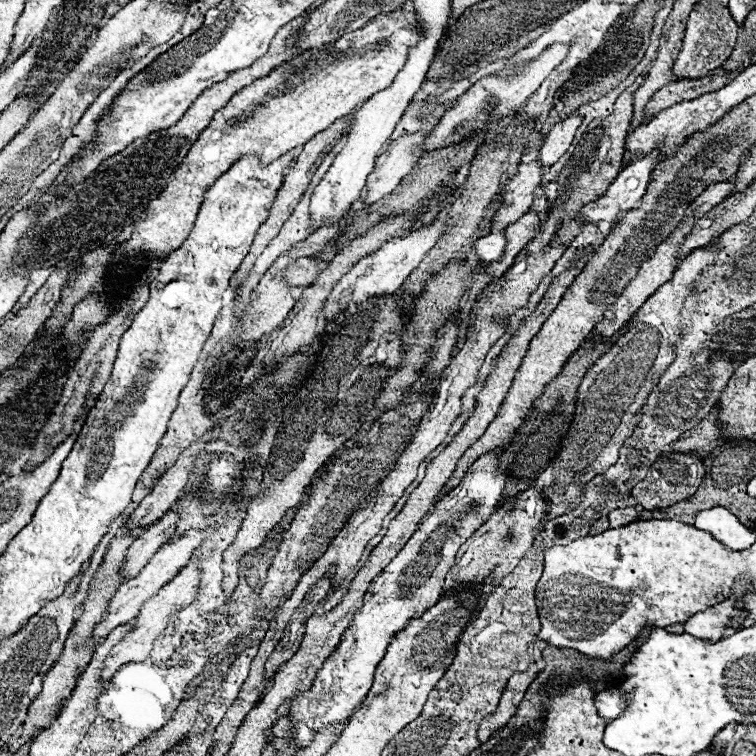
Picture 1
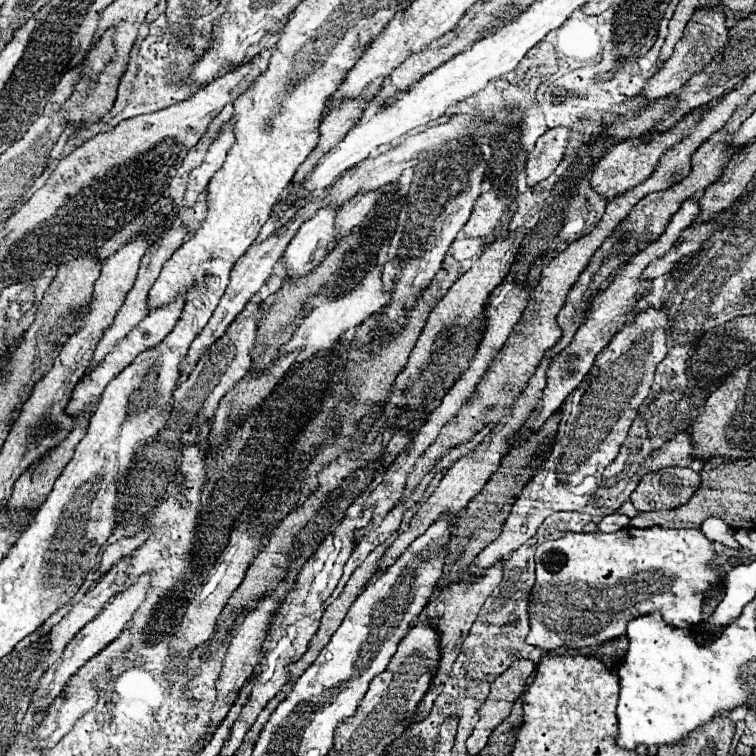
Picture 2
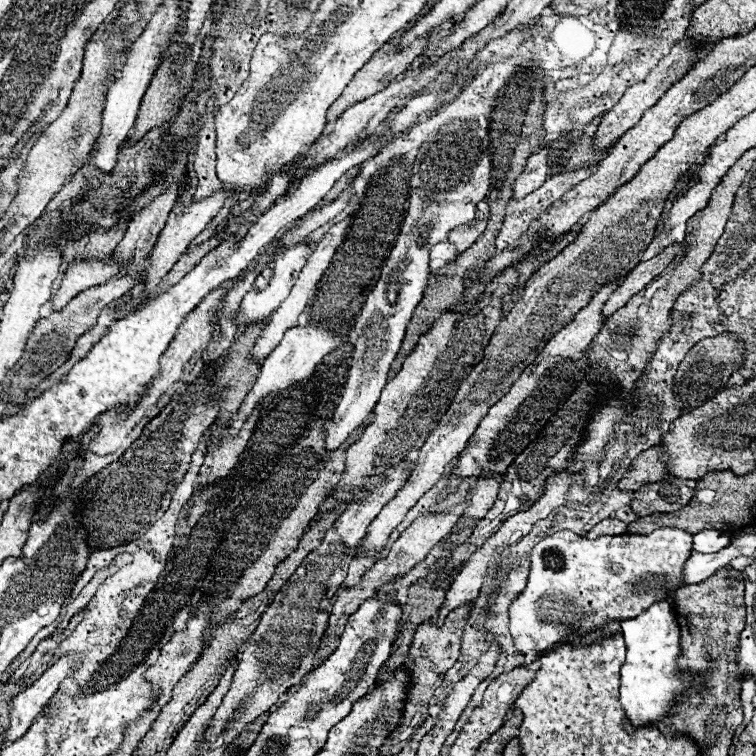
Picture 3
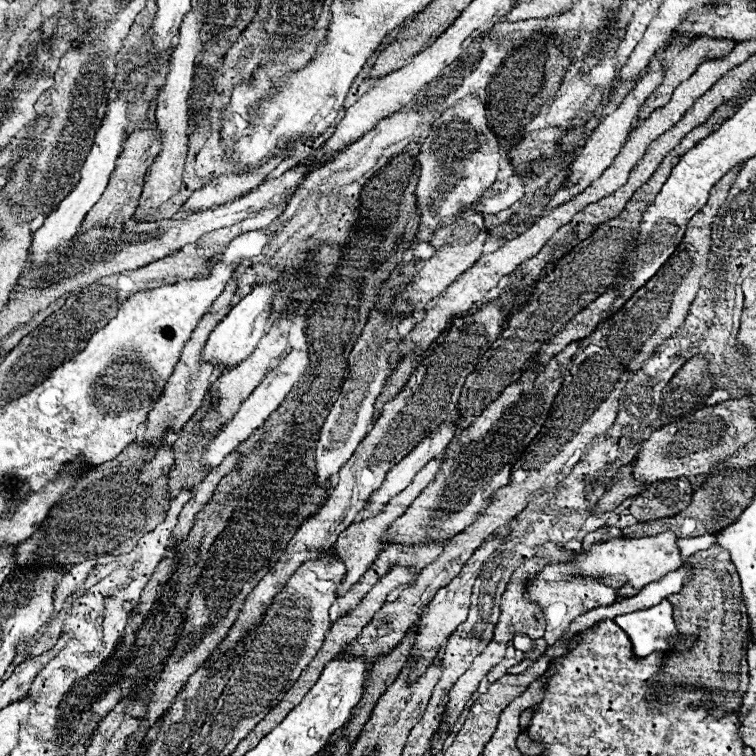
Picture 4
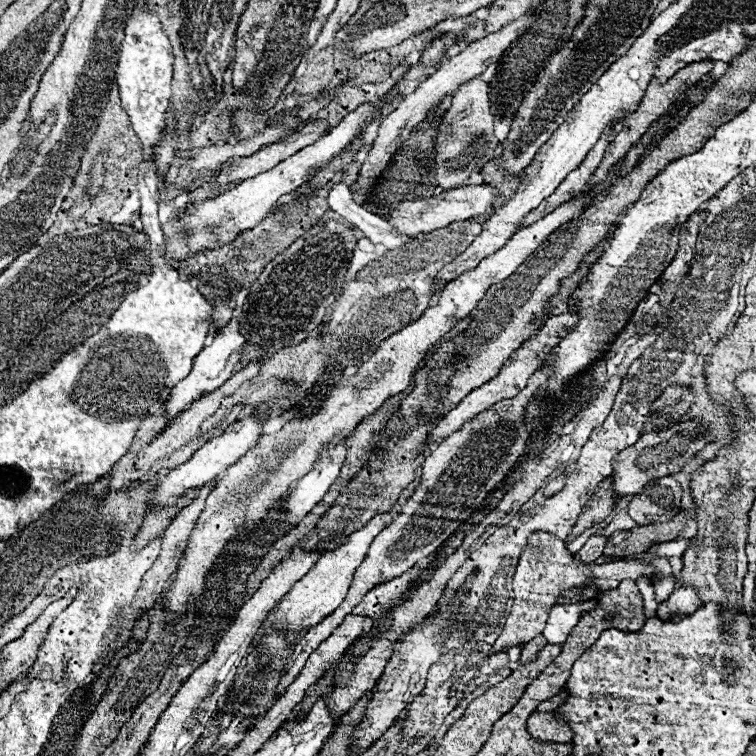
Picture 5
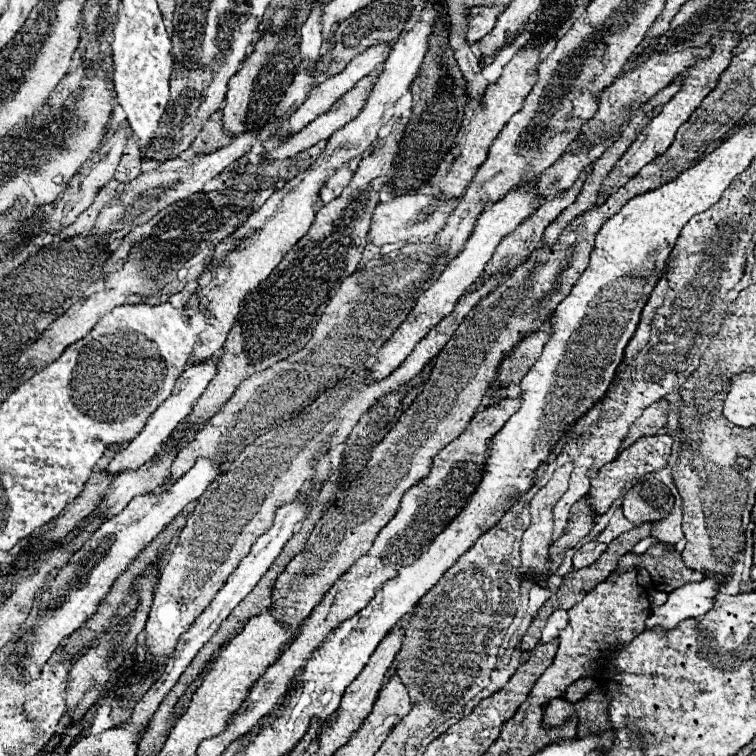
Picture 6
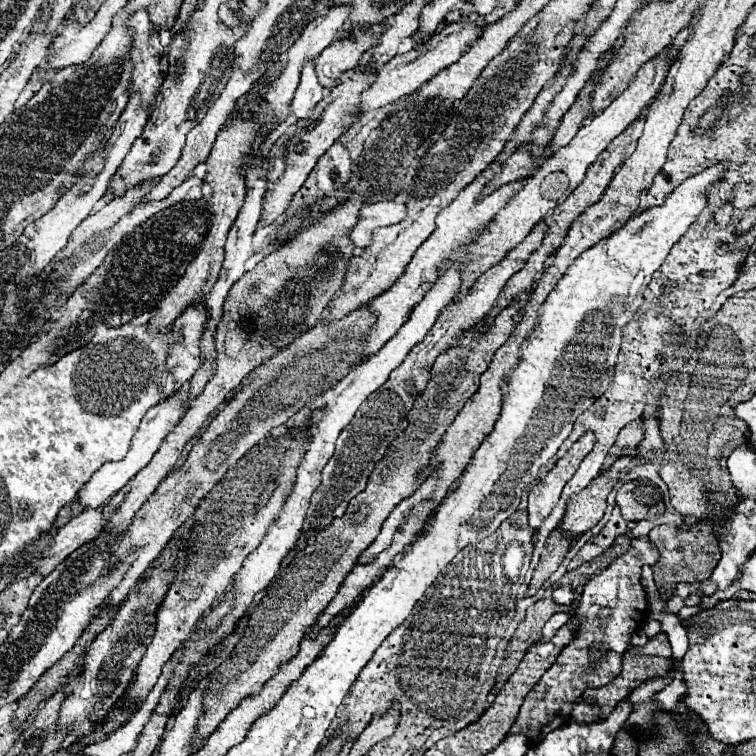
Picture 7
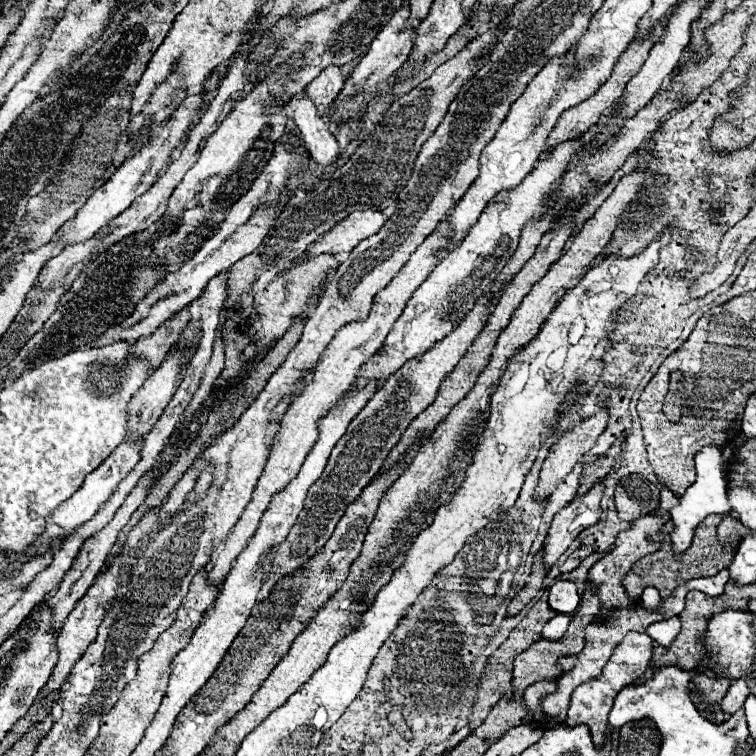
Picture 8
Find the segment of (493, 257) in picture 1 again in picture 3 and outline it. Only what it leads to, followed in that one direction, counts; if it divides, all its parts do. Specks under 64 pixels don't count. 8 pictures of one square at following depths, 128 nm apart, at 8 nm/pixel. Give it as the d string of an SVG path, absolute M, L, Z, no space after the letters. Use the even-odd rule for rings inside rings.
M442 242L442 244L438 244L436 248L432 248L432 258L442 258L442 260L446 260L446 262L454 262L458 256L460 256L460 254L458 254L456 246L450 244L450 242Z

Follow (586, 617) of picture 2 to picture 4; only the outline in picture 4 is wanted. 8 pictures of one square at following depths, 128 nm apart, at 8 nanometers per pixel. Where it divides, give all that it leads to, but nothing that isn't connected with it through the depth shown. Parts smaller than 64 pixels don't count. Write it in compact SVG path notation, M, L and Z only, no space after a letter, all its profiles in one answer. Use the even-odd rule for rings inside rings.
M662 532L646 538L612 538L608 542L594 544L590 550L580 552L564 548L564 552L570 552L570 556L574 556L574 560L548 564L526 582L526 596L542 608L546 618L546 644L556 644L578 616L590 612L592 608L608 606L618 600L618 590L602 584L602 578L624 574L626 582L634 590L640 590L650 582L658 582L668 572L678 570L682 566L682 556L676 542L678 536L674 532ZM521 633L516 634L516 636L512 638L514 648L522 652L532 652L532 650L534 650L533 642L533 639Z

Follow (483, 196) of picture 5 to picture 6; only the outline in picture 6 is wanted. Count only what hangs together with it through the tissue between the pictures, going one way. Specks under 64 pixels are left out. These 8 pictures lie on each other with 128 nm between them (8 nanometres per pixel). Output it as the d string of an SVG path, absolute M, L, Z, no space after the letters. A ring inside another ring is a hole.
M406 194L406 196L398 196L390 202L378 204L374 214L372 214L372 224L370 224L370 242L376 246L382 244L392 244L392 242L430 242L434 240L434 236L446 226L446 220L450 216L450 212L454 212L458 204L458 198L444 198L444 196L426 196L426 194ZM434 206L434 210L430 214L426 214L422 220L416 222L416 218L420 214L426 212L426 208Z

